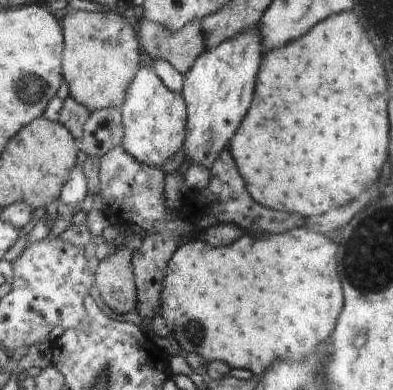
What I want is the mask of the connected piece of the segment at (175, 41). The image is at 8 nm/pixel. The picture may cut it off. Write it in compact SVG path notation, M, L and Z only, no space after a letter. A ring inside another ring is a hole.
M194 18L177 32L164 24L140 20L141 42L146 53L154 60L166 60L183 76L206 49L206 39L201 20Z

